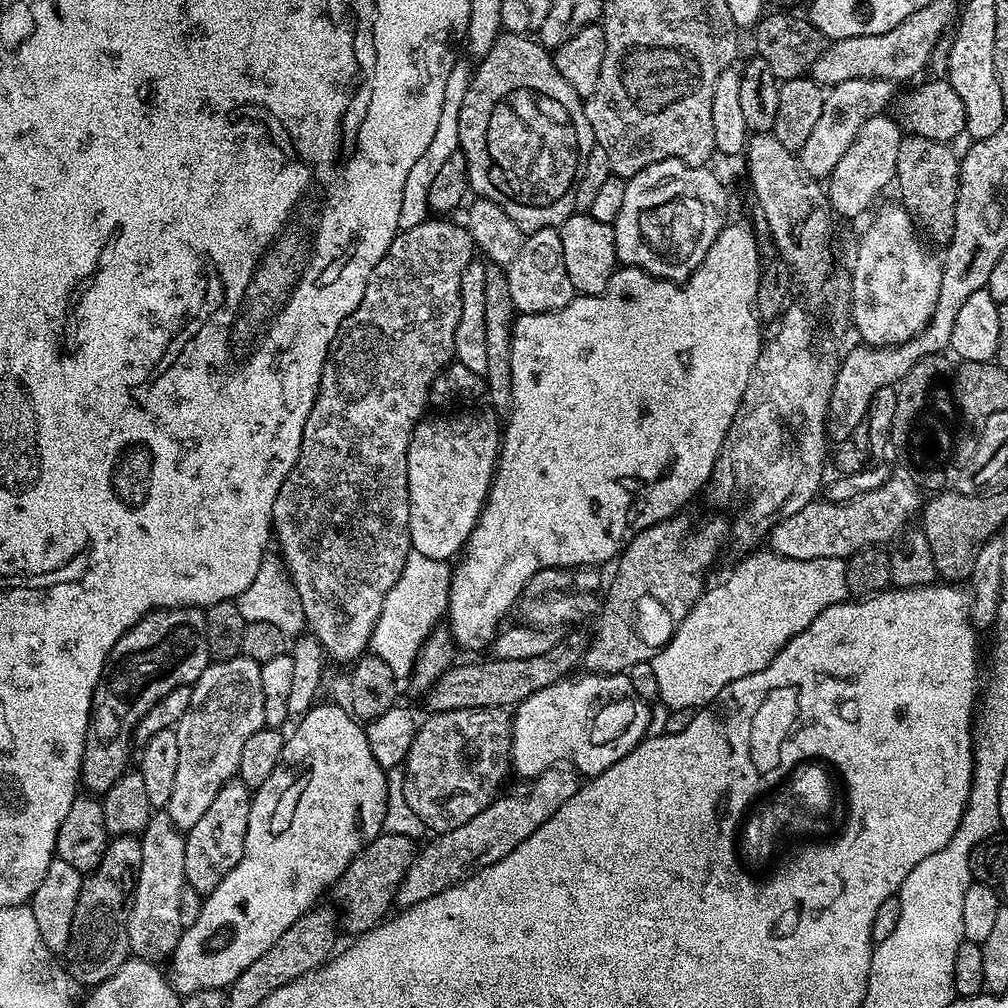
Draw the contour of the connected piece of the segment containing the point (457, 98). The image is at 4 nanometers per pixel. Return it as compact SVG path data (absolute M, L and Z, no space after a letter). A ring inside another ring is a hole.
M464 58L457 59L450 70L450 78L446 78L446 94L442 98L442 118L438 118L438 130L434 130L434 138L430 138L430 146L426 146L426 154L414 162L414 167L406 177L406 190L402 190L402 210L398 214L401 229L418 226L423 220L429 219L428 191L430 182L438 174L439 168L446 163L446 158L459 149L458 142L458 110L462 110L462 98L466 98L468 83L472 80L473 65ZM465 60L465 61L464 61Z

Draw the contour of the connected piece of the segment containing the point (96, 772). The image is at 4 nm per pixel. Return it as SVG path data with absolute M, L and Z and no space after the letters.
M157 608L148 612L110 650L104 663L98 686L92 695L92 711L88 714L88 729L80 763L80 784L89 793L102 794L118 782L123 772L129 771L128 755L134 752L134 733L142 714L150 710L170 690L183 684L192 684L206 671L210 663L206 642L206 622L199 608Z

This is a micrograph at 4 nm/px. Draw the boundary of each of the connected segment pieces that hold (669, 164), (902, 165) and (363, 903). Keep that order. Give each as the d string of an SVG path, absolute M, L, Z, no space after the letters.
M681 160L654 162L634 174L626 183L626 199L615 222L616 259L621 265L640 268L657 280L683 282L698 270L706 258L714 238L724 229L728 216L728 192L711 172L711 167L684 164Z
M911 134L905 135L898 146L894 188L900 191L899 203L912 215L917 229L933 245L947 246L954 234L954 214L960 189L960 162L957 153L952 153L952 150L949 145Z
M381 831L374 842L367 844L346 866L334 885L335 903L338 905L338 916L342 928L351 934L367 932L376 927L389 915L388 907L393 907L396 891L410 866L416 861L417 841L402 838L402 834L390 834Z

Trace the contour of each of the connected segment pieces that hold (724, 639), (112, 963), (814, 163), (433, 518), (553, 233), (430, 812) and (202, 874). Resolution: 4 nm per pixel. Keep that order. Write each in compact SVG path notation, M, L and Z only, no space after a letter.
M771 550L746 557L724 583L711 585L700 596L699 602L672 635L672 640L650 661L654 678L658 678L659 703L664 703L668 710L703 708L723 690L720 684L727 686L724 680L738 682L738 678L746 678L762 670L780 653L780 648L786 646L790 638L806 630L822 610L848 599L846 563L841 558L786 559Z
M134 836L109 839L102 862L83 877L78 906L74 906L74 922L70 926L70 942L62 953L66 972L73 981L87 986L106 982L125 960L129 959L128 910L136 890L136 872L142 866L142 846Z
M851 80L841 84L831 85L827 89L822 114L818 117L818 123L806 138L806 146L802 146L798 153L800 168L813 180L823 181L838 166L842 154L850 148L858 130L872 117L881 115L884 108L893 103L893 81L890 80Z
M491 410L431 416L416 425L408 447L410 538L413 552L451 561L470 538L492 488L502 424Z
M543 228L525 235L518 258L507 265L510 298L514 298L517 313L553 312L569 304L578 293L566 274L566 258L562 258L562 238L555 228Z
M463 708L449 712L432 712L424 725L415 729L408 757L404 760L402 771L406 802L422 818L429 833L439 834L458 830L458 826L470 822L474 814L482 814L492 805L501 791L500 783L510 776L512 759L512 721L503 708Z
M233 778L225 782L222 790L210 802L206 814L194 822L194 826L187 829L184 837L184 849L186 850L186 866L184 867L184 883L187 887L200 892L201 897L209 896L242 862L242 854L246 846L246 826L250 826L250 806L253 793L239 780Z

